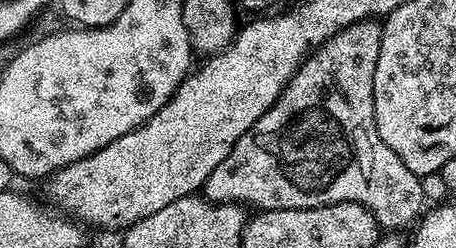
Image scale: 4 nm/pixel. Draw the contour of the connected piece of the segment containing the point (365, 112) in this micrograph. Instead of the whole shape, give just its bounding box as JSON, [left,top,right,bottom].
[201,18,425,230]

